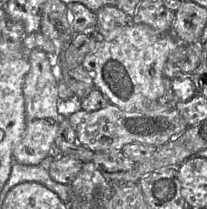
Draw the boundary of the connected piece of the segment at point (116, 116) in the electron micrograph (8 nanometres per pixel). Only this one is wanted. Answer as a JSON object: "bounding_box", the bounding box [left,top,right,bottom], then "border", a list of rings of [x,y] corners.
{"bounding_box":[68,103,188,152],"border":[[[109,103],[96,111],[79,109],[70,114],[68,120],[76,132],[77,143],[93,152],[121,151],[130,143],[160,147],[188,127],[174,104],[151,104],[139,111],[124,111]]]}

